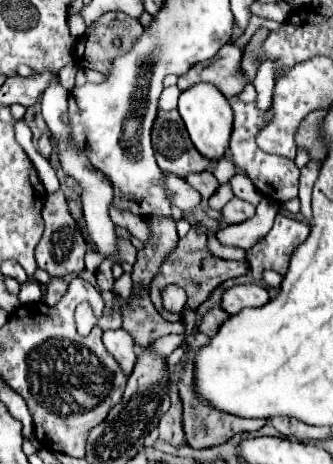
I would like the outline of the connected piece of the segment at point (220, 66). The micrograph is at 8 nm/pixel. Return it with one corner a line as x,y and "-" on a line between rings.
226,44
220,48
220,54
212,62
200,62
178,78
178,88
186,90
196,82
212,82
220,88
226,98
238,96
246,86
246,78
240,68
242,50
236,44

